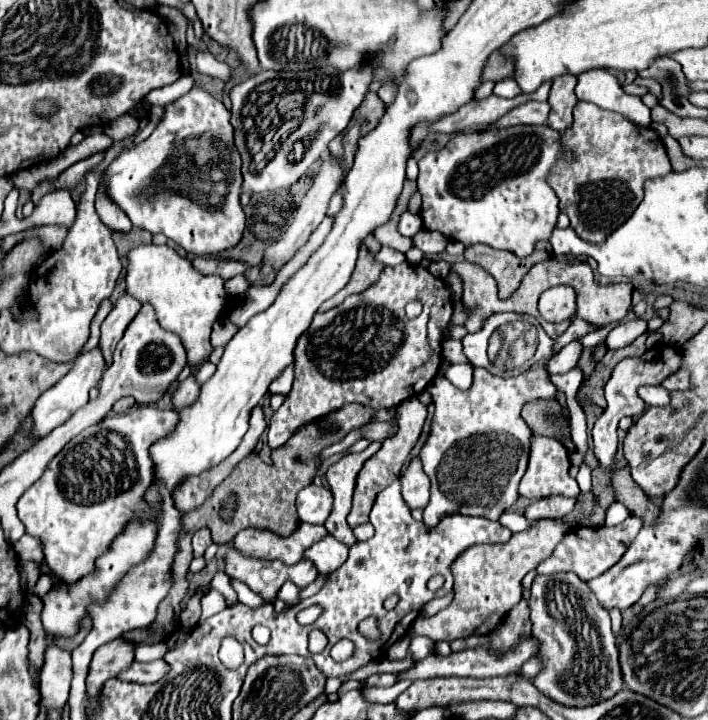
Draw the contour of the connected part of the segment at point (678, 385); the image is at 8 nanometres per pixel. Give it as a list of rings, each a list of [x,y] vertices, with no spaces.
[[[680,369],[672,375],[668,375],[662,383],[660,383],[666,391],[682,391],[682,389],[690,389],[690,371],[686,369]]]

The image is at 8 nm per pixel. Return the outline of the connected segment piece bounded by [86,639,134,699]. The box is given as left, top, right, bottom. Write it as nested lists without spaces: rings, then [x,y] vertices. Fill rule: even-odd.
[[[116,639],[112,643],[106,643],[100,647],[90,663],[88,677],[86,677],[86,697],[96,697],[104,683],[112,677],[116,677],[124,667],[130,667],[134,661],[134,645]]]

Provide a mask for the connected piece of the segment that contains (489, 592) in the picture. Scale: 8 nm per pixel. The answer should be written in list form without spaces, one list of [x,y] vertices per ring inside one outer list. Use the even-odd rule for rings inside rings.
[[[536,521],[528,531],[516,533],[508,543],[500,545],[472,545],[450,565],[454,575],[454,599],[452,603],[438,611],[432,617],[418,617],[408,629],[408,637],[426,635],[434,643],[438,641],[454,641],[468,635],[484,635],[484,629],[496,629],[508,611],[522,599],[520,583],[524,575],[536,569],[544,559],[552,555],[562,535],[566,535],[568,527],[560,521]]]

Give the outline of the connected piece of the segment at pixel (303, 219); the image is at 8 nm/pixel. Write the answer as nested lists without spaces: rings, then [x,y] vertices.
[[[324,155],[324,157],[322,157],[322,165],[320,165],[320,169],[318,169],[318,173],[316,173],[316,177],[314,177],[314,181],[312,181],[312,187],[310,187],[308,193],[302,197],[302,201],[300,201],[300,205],[298,205],[298,209],[296,209],[294,223],[290,225],[290,229],[284,233],[284,237],[282,237],[278,243],[274,243],[272,247],[266,249],[266,253],[264,253],[264,259],[266,259],[264,271],[270,271],[272,265],[276,265],[276,267],[286,265],[286,263],[294,257],[294,253],[308,241],[310,233],[312,233],[312,231],[322,223],[322,219],[326,217],[326,209],[328,209],[330,197],[340,189],[342,179],[344,179],[344,173],[342,173],[342,167],[340,167],[338,159],[332,157],[332,155]]]

